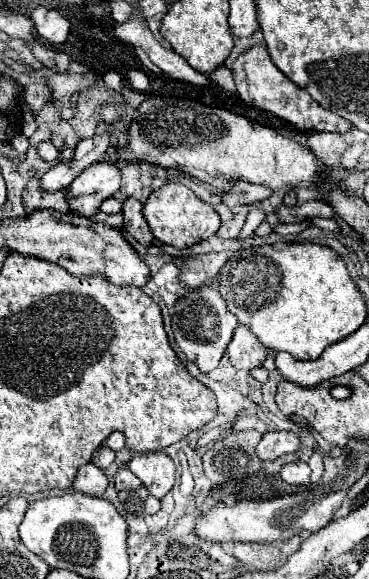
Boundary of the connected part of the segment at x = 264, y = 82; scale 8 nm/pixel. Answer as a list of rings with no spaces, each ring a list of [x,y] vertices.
[[[254,46],[250,50],[246,50],[232,66],[232,74],[236,80],[236,88],[240,98],[250,104],[256,106],[264,112],[270,112],[286,122],[290,122],[292,126],[296,126],[302,132],[308,130],[316,130],[316,132],[348,132],[352,128],[352,124],[348,120],[344,120],[342,116],[328,112],[324,108],[320,108],[310,96],[308,92],[304,92],[302,88],[296,88],[296,84],[292,84],[270,60],[268,50],[264,46]]]

